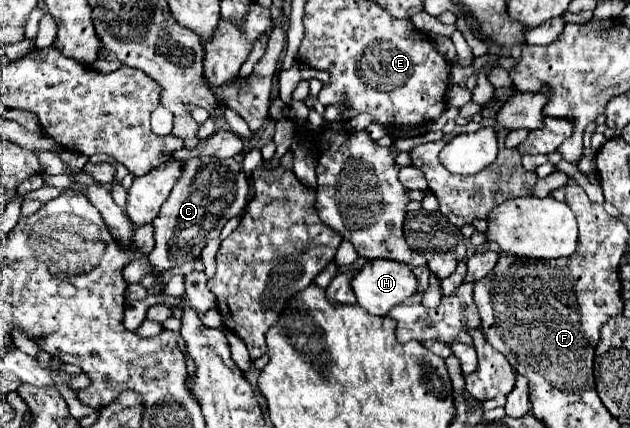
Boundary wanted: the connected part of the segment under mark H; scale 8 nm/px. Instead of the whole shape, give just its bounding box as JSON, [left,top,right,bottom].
[352,260,418,316]

